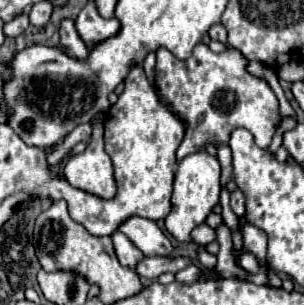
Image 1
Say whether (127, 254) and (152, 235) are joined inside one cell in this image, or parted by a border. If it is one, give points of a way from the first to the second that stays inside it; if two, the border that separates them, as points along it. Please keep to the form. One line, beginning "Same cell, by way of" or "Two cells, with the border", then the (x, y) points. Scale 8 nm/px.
Two cells, with the border (118, 231), (125, 234), (130, 239), (130, 242), (144, 253), (144, 257)

